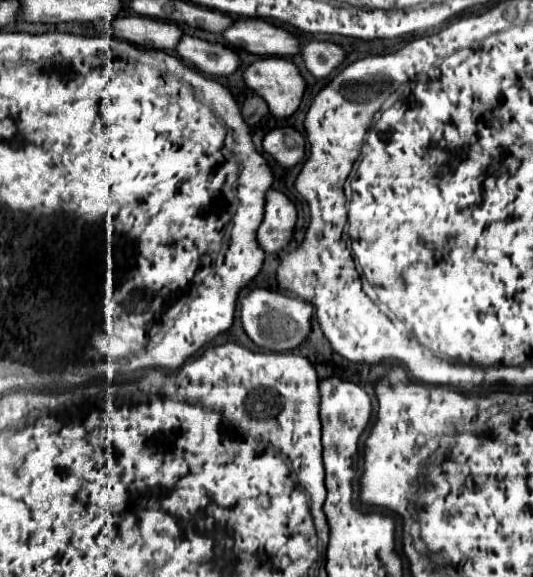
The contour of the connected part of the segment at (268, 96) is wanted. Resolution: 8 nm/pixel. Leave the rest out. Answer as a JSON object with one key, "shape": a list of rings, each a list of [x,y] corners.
{"shape":[[[279,57],[261,59],[249,65],[243,77],[247,87],[267,101],[271,115],[277,119],[291,117],[299,109],[307,89],[297,65]]]}

